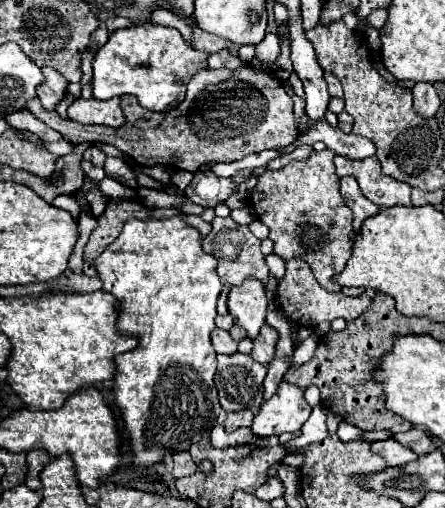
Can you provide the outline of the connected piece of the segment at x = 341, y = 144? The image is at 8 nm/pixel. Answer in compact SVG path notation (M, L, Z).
M326 120L316 122L316 126L312 126L312 130L304 134L304 138L300 138L300 144L314 144L318 140L322 140L336 154L352 158L352 160L362 160L376 152L376 146L368 138L356 136L352 132L346 134L340 128L332 128Z

